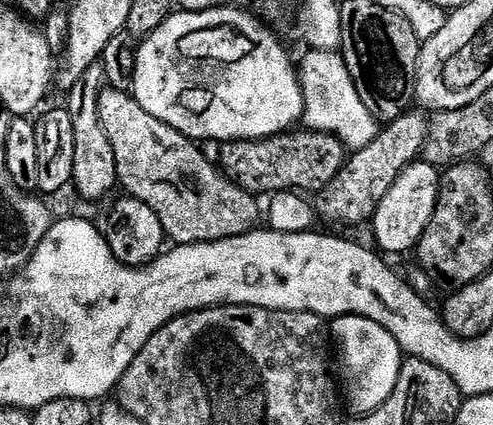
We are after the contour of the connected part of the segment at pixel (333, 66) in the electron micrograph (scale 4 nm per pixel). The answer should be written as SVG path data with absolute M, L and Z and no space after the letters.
M311 48L301 64L301 83L303 85L302 123L313 132L332 132L344 144L352 149L363 148L379 135L381 128L369 114L357 86L349 74L347 64L338 51L326 52L320 48Z

